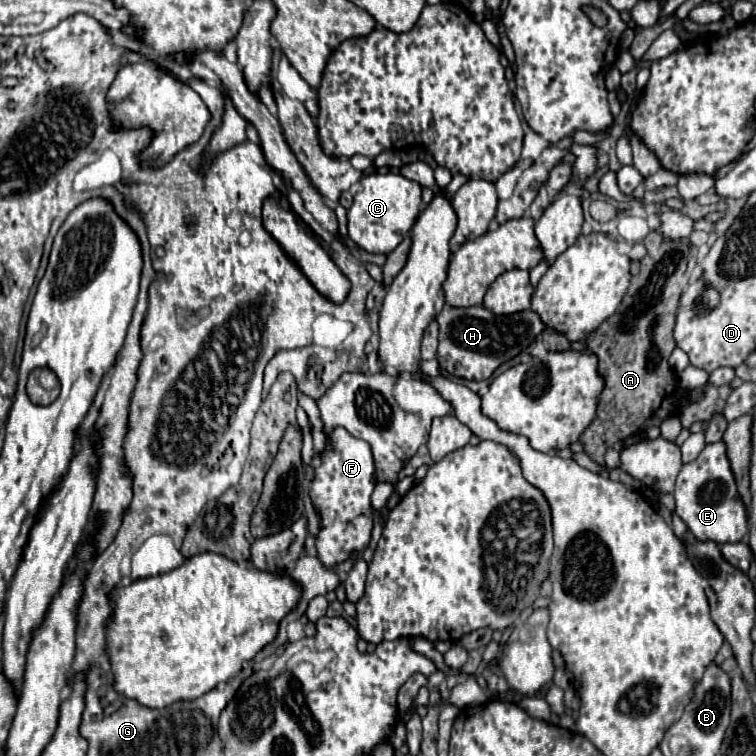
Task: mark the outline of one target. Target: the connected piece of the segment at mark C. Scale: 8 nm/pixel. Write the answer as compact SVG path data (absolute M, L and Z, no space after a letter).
M369 174L359 182L355 202L347 212L349 238L371 254L389 254L397 244L409 236L411 226L421 212L421 186L403 178L401 174Z

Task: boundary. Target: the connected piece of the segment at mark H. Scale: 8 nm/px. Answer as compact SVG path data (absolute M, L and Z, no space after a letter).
M445 304L443 310L437 314L439 324L439 366L453 378L463 380L487 380L491 374L505 364L507 360L521 354L527 346L543 336L549 328L539 314L533 310L497 316L489 312L485 306L471 306L471 308L455 308Z

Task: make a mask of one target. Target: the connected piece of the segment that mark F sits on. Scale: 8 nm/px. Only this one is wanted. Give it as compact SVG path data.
M335 428L327 436L323 452L313 454L311 466L315 476L309 482L309 496L313 508L321 516L321 530L315 538L317 558L323 562L323 566L335 568L353 552L361 554L371 540L375 514L375 510L371 510L371 494L377 484L371 446L353 434L347 434L347 430Z

